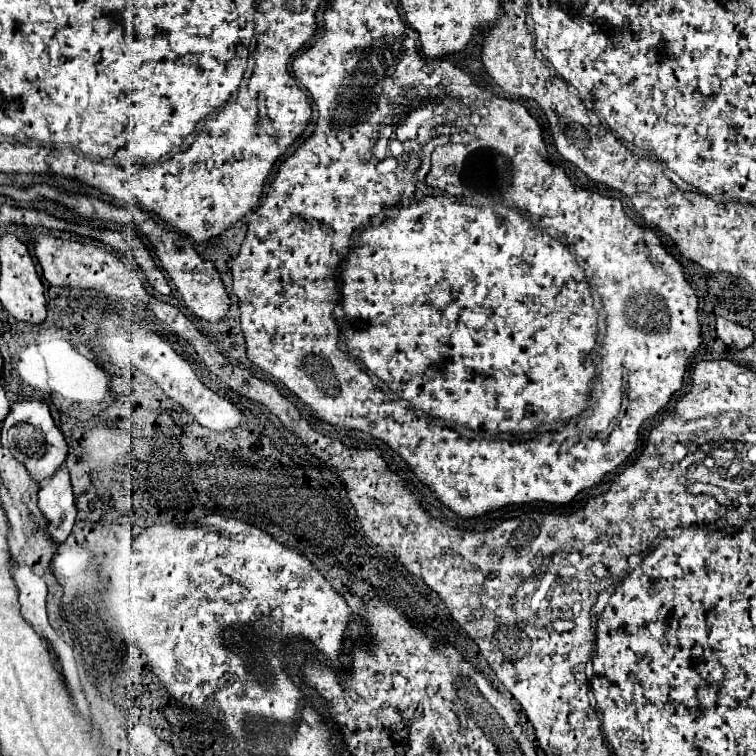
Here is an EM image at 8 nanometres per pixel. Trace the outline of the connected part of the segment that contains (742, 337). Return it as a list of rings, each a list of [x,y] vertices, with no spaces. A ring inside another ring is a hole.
[[[723,317],[717,319],[717,335],[725,345],[731,345],[737,349],[745,349],[753,343],[753,331],[749,327],[741,327]]]

